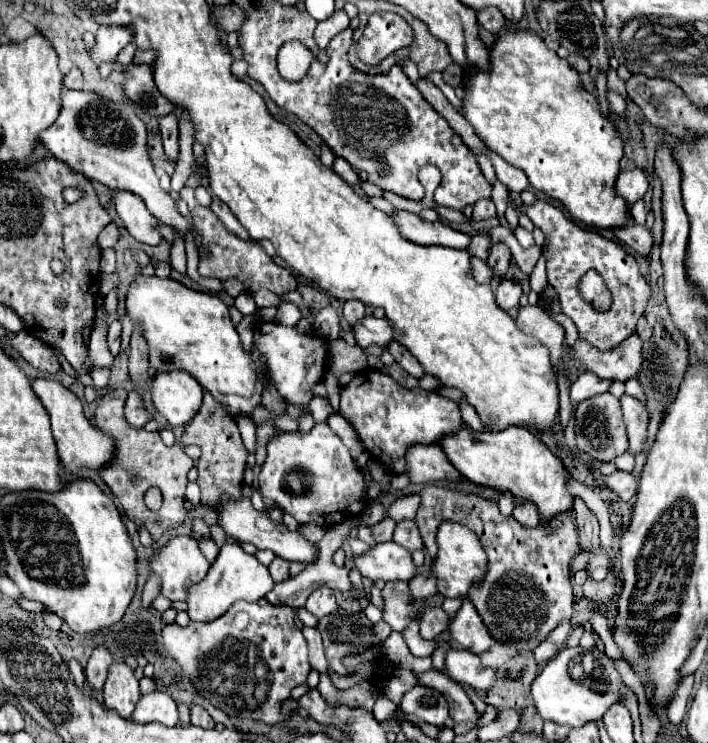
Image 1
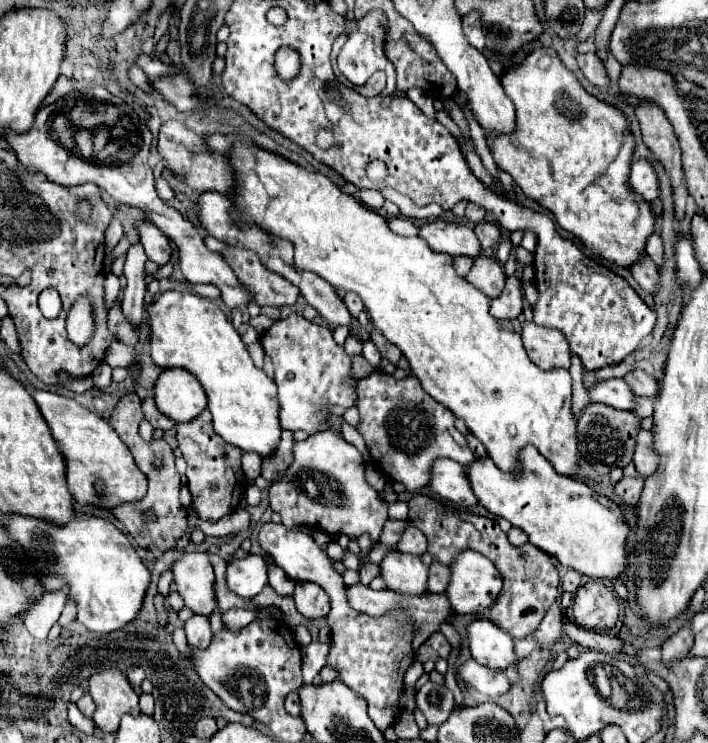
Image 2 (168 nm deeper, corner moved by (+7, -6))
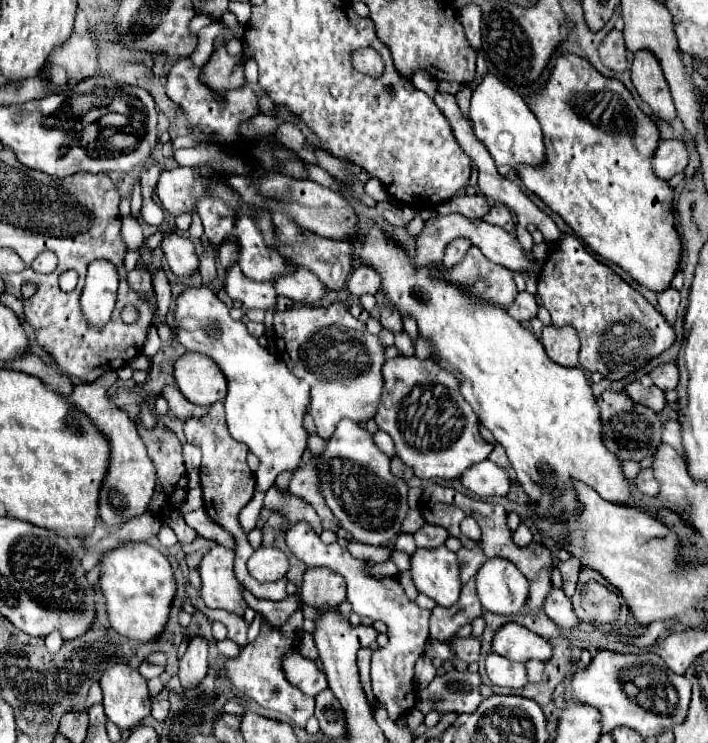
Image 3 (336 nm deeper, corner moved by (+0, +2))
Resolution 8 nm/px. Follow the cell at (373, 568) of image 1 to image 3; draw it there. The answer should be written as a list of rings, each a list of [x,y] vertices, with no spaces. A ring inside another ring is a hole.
[[[447,547],[417,549],[411,557],[411,573],[417,589],[435,599],[439,605],[447,607],[459,599],[459,589],[463,587],[459,561]]]

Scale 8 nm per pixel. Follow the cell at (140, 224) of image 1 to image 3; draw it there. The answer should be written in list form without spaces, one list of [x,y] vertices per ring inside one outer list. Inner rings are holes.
[[[171,233],[171,235],[165,235],[161,247],[165,251],[169,269],[177,277],[191,277],[193,273],[199,271],[199,255],[197,255],[191,239]]]

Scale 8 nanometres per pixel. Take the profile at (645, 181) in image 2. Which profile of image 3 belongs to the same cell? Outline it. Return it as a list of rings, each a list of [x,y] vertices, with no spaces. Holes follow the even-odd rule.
[[[683,139],[661,141],[653,157],[653,169],[661,179],[669,181],[675,173],[687,167],[687,161],[689,161],[689,147]]]

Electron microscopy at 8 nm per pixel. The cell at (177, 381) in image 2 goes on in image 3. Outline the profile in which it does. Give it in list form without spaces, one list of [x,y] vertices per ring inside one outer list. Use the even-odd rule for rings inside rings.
[[[185,353],[175,363],[175,381],[179,391],[195,405],[213,405],[227,395],[223,371],[203,353]]]

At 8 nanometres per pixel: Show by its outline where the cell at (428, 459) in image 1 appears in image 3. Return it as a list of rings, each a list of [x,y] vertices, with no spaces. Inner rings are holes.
[[[489,459],[471,467],[467,473],[463,473],[459,481],[471,495],[479,499],[503,497],[509,493],[511,487],[511,479],[507,471]]]

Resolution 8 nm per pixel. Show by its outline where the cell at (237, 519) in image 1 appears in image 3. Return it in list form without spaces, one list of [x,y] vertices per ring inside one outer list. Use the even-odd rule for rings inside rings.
[[[297,523],[287,531],[287,547],[291,553],[305,561],[307,567],[329,567],[345,577],[347,581],[347,601],[353,605],[353,611],[361,617],[369,617],[373,621],[383,621],[387,625],[389,643],[373,651],[371,657],[371,683],[377,701],[387,709],[389,719],[397,721],[401,715],[411,711],[417,701],[415,689],[415,661],[423,655],[423,647],[429,641],[429,611],[421,609],[417,603],[409,601],[399,579],[383,577],[375,579],[369,571],[369,563],[355,559],[345,547],[339,543],[325,545],[319,535],[307,523]]]

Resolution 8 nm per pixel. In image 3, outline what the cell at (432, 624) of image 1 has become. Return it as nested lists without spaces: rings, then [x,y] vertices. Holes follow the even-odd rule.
[[[467,637],[467,639],[451,639],[449,645],[453,647],[455,655],[467,663],[473,663],[479,659],[481,651],[481,641],[477,637]]]

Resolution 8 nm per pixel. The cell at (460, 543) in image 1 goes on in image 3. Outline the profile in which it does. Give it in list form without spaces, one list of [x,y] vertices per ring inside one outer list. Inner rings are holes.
[[[487,559],[477,573],[477,595],[491,613],[519,615],[527,603],[529,585],[511,561]]]

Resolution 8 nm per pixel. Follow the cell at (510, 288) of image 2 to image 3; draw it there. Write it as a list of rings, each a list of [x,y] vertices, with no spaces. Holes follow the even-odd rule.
[[[521,291],[515,299],[515,303],[511,305],[511,309],[507,309],[507,313],[515,319],[515,321],[521,321],[521,323],[529,323],[535,315],[537,315],[537,299],[527,293],[527,291]]]

